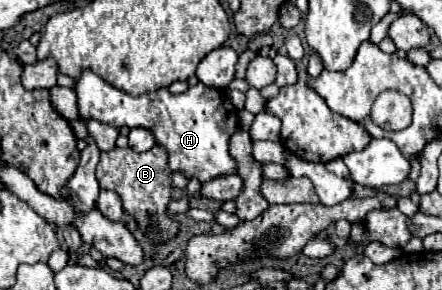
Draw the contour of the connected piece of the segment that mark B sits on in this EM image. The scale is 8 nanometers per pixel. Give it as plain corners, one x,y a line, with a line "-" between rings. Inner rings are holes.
154,146
142,154
134,152
132,148
114,148
110,152
102,152
96,168
96,178
100,182
100,188
120,194
124,210
140,224
148,238
164,242
176,236
178,224
166,214
172,192
172,170
168,168
168,154
162,146

